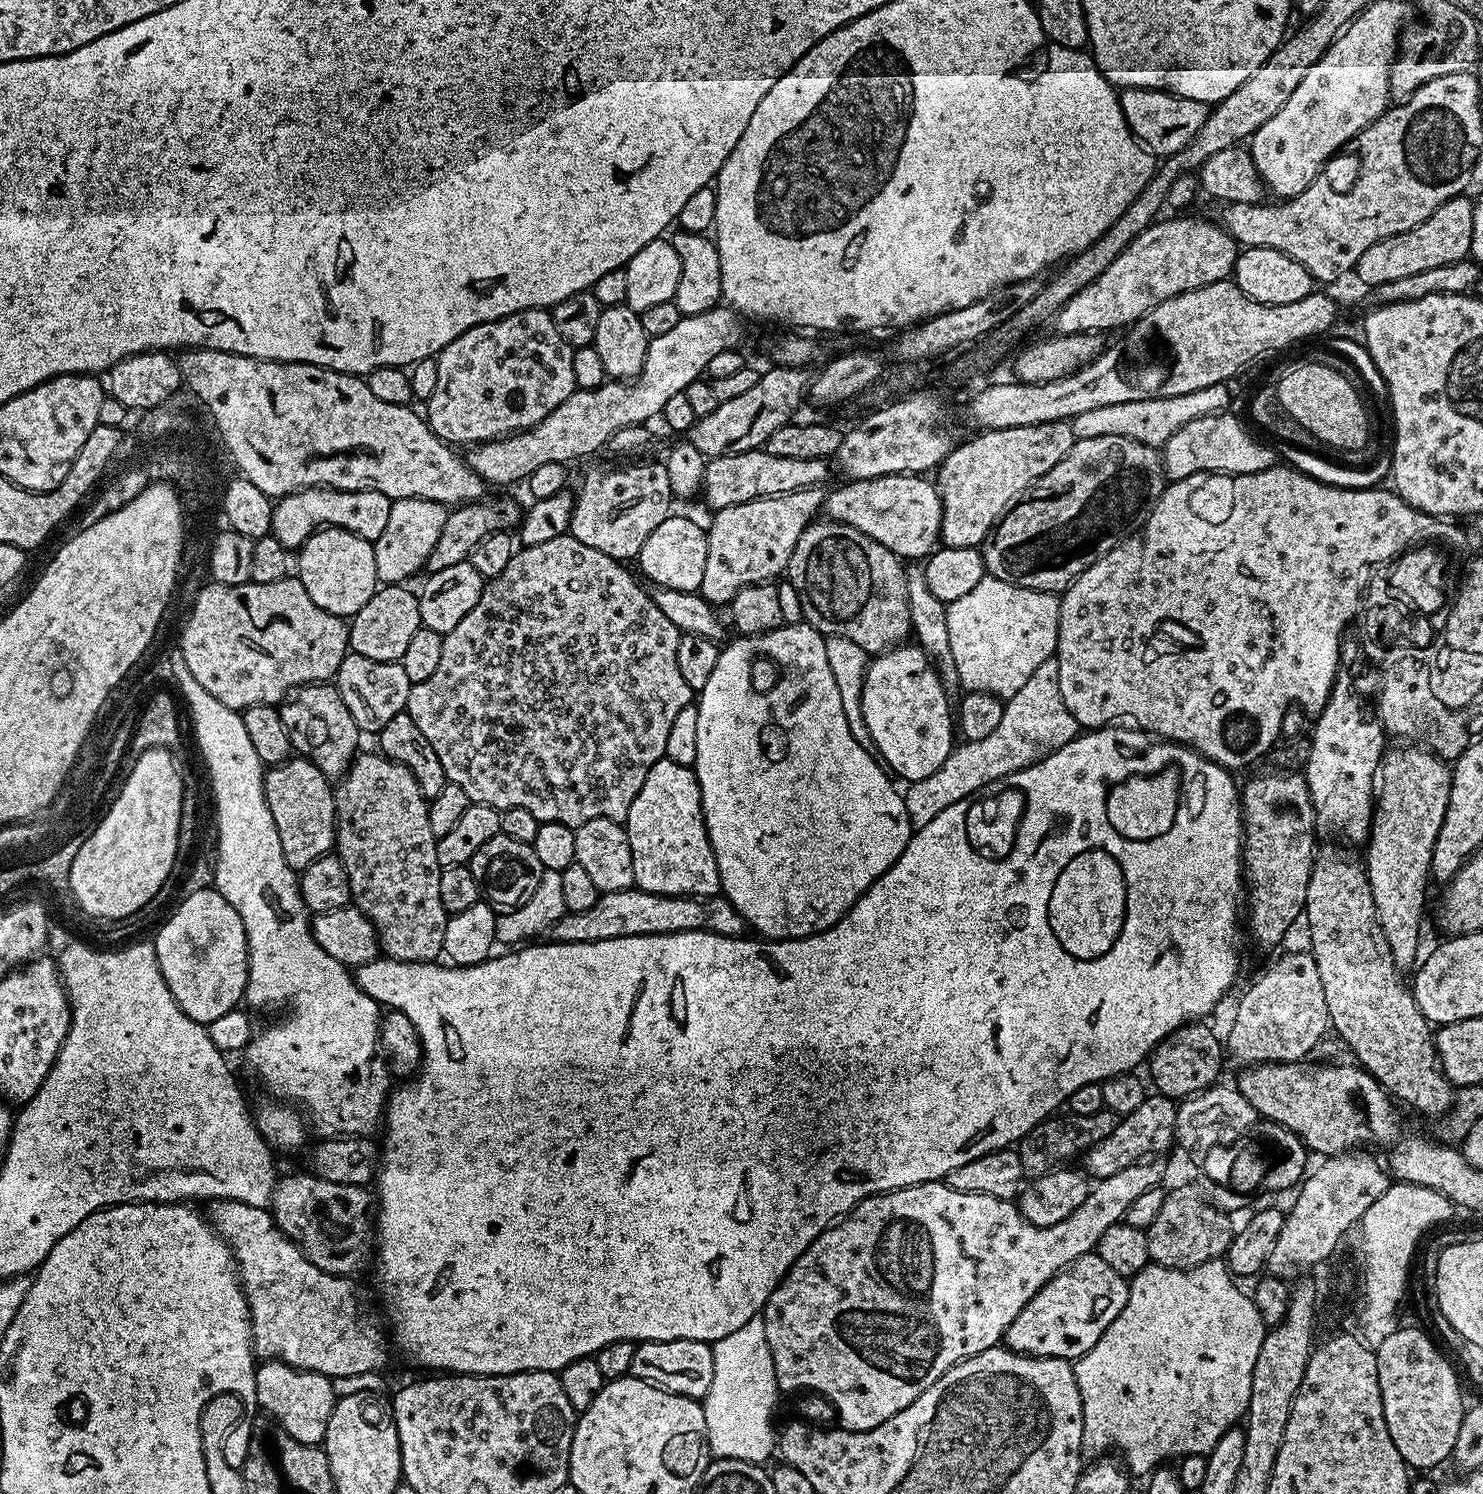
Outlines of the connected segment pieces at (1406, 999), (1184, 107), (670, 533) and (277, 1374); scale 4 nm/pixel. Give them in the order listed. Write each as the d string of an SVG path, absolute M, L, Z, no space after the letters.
M1323 847L1313 859L1304 920L1308 922L1308 946L1320 974L1333 1031L1336 1030L1352 1050L1357 1058L1355 1061L1371 1073L1390 1096L1414 1106L1424 1114L1445 1115L1452 1106L1454 1088L1438 1067L1432 1026L1418 1010L1412 991L1394 962L1390 944L1378 922L1377 906L1374 905L1365 867L1332 848Z
M1126 88L1119 97L1128 128L1156 158L1173 156L1185 148L1202 130L1210 111L1209 105L1194 98L1182 98L1173 92L1159 92L1153 88Z
M673 514L643 543L637 556L637 565L657 587L699 591L706 568L708 536L705 527L694 520Z
M272 1358L257 1367L256 1403L276 1419L275 1423L286 1430L290 1438L303 1444L320 1446L323 1445L326 1426L338 1399L338 1392L332 1389L332 1384L333 1381L327 1376L317 1372L302 1372L279 1358Z

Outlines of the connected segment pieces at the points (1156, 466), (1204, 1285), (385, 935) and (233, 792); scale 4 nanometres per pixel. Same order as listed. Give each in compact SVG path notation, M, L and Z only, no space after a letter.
M1131 435L1088 436L1077 439L1072 449L1044 476L1043 483L1033 487L1029 498L1021 499L1004 513L992 535L984 541L984 571L987 575L1014 586L1039 592L1063 593L1098 558L1105 556L1141 527L1152 513L1166 487L1162 456L1153 445L1133 440Z
M1223 1259L1187 1270L1150 1262L1131 1277L1126 1306L1095 1346L1074 1364L1082 1400L1085 1453L1117 1448L1124 1455L1127 1471L1133 1477L1143 1477L1171 1456L1207 1457L1214 1442L1245 1419L1254 1362L1258 1362L1258 1350L1262 1350L1266 1325L1253 1297L1235 1283Z
M373 750L373 752L361 751L357 755L352 765L349 766L348 771L339 777L338 783L334 788L334 795L336 798L336 842L334 852L335 855L339 856L342 866L346 870L346 878L348 879L350 894L352 895L352 904L375 926L383 955L390 960L414 962L415 964L427 964L435 961L444 950L442 937L446 934L446 922L450 913L442 906L442 897L438 890L441 866L436 853L437 836L430 830L429 797L422 794L414 774L410 774L410 770L406 770L406 766L394 762L389 756L385 756L376 750Z
M176 658L172 664L172 676L176 679L176 684L180 687L180 692L184 695L184 700L188 703L188 708L192 711L192 728L196 731L196 744L200 747L200 756L204 759L204 764L208 767L208 776L212 779L212 796L216 799L216 852L220 855L220 861L216 864L216 881L214 887L216 891L238 910L238 918L242 918L242 926L246 930L246 942L248 943L248 981L244 991L244 1000L252 1003L256 1008L264 1008L267 1004L285 1004L292 1013L285 1020L277 1022L273 1028L268 1028L265 1032L257 1031L252 1037L252 1041L247 1046L246 1057L248 1064L256 1071L258 1079L264 1083L264 1088L268 1091L267 1095L272 1098L283 1098L293 1105L299 1106L306 1113L311 1127L316 1128L324 1138L334 1136L368 1136L372 1131L379 1129L382 1124L384 1109L388 1103L390 1087L390 1073L388 1065L378 1055L378 1045L380 1043L380 1018L382 1015L381 1005L370 994L366 994L356 985L355 975L350 971L349 965L338 962L338 958L330 958L312 933L312 921L308 907L304 905L304 900L300 897L300 881L298 879L297 869L291 868L282 854L282 841L278 838L278 830L274 826L274 818L270 818L270 806L266 806L264 797L264 774L265 765L260 763L258 753L254 751L254 746L250 742L250 734L246 734L243 715L235 708L227 708L214 694L210 694L190 674L186 662L182 658Z

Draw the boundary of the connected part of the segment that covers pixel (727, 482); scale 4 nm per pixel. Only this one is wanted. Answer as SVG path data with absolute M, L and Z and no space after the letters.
M763 450L730 454L708 460L704 471L702 497L712 510L726 506L738 506L742 502L757 500L763 496L790 494L799 488L827 485L833 465L818 458L778 458Z

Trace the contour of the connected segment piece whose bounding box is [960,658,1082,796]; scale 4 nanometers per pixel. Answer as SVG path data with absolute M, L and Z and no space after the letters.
M1054 658L1042 662L1042 666L1026 678L1026 686L1022 686L1018 694L1007 697L997 728L986 738L964 740L960 744L964 749L964 792L973 796L987 784L1033 767L1036 761L1066 746L1081 732L1080 723L1066 710L1066 702L1062 702L1062 690L1058 690L1058 662Z

